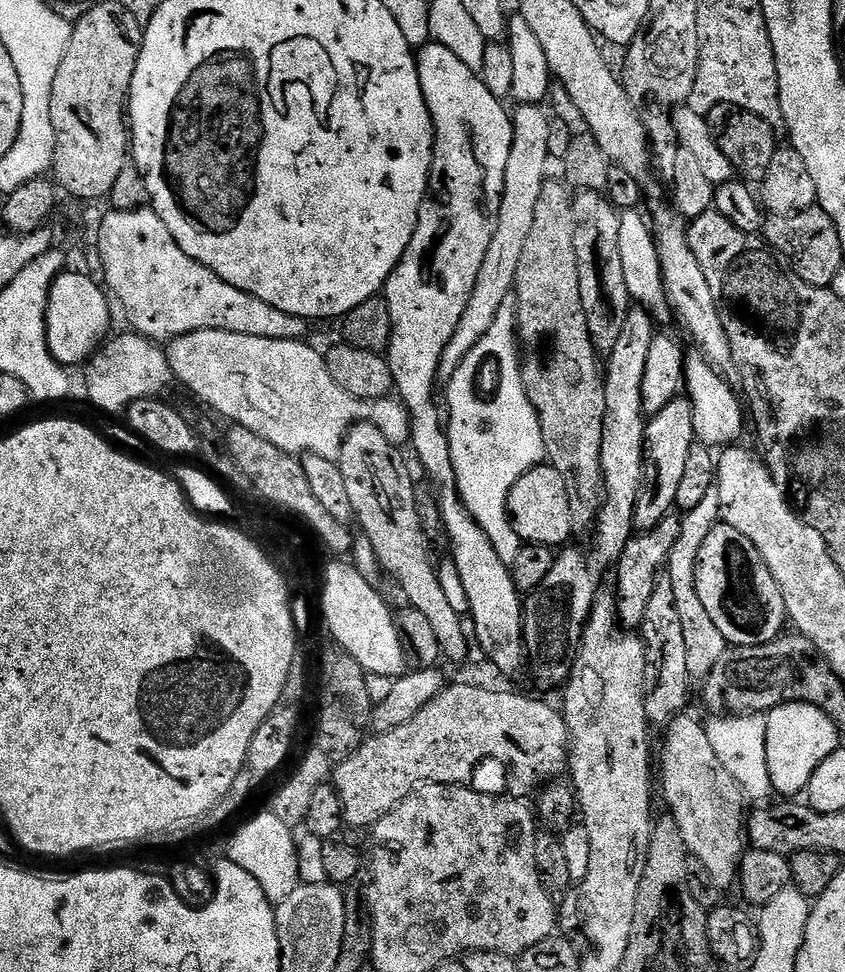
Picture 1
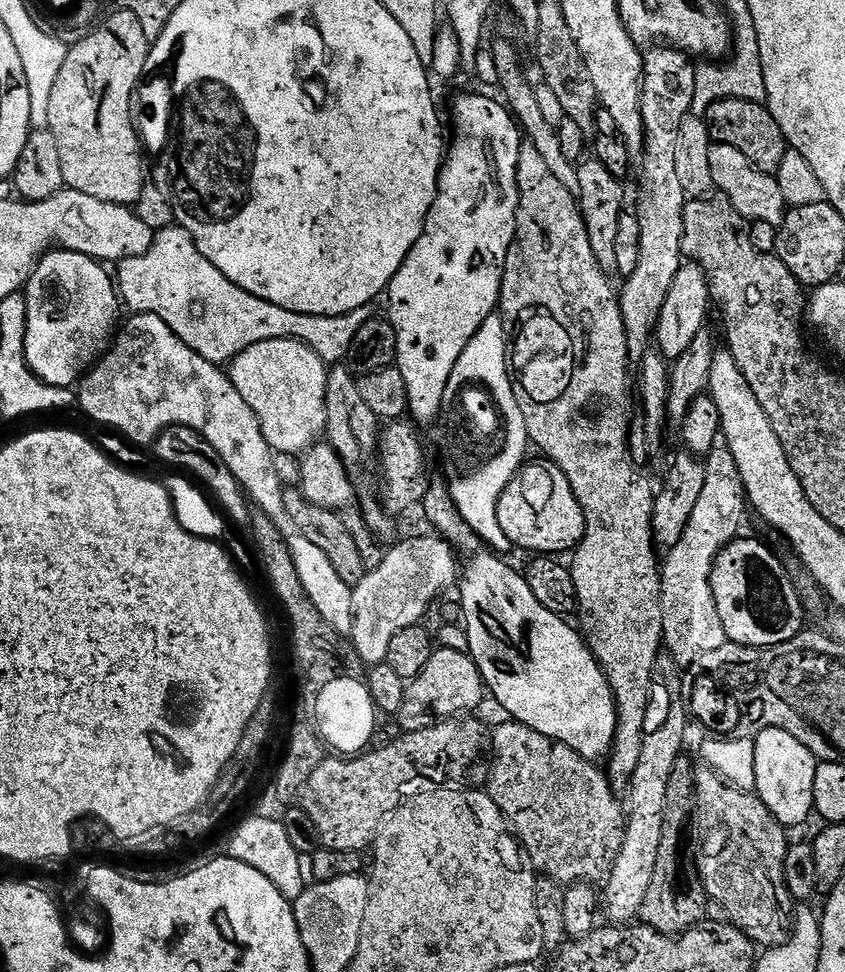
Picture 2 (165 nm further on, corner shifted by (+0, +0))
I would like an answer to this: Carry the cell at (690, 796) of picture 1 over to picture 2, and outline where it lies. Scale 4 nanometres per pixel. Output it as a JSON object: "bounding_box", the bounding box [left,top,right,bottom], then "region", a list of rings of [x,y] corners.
{"bounding_box":[690,766,794,949],"region":[[[700,766],[696,768],[696,803],[692,810],[692,823],[690,825],[690,836],[696,839],[696,856],[694,852],[694,867],[697,872],[700,873],[700,880],[704,884],[705,890],[707,890],[709,897],[713,900],[717,900],[726,906],[726,911],[729,914],[731,923],[736,927],[743,930],[749,938],[752,939],[753,945],[761,946],[765,949],[777,948],[779,944],[785,944],[788,941],[788,933],[792,931],[792,922],[794,919],[794,901],[792,899],[792,891],[788,889],[788,883],[786,882],[786,874],[784,873],[784,862],[786,860],[786,854],[790,847],[790,839],[786,833],[785,825],[779,824],[776,821],[776,816],[765,806],[760,800],[759,796],[752,792],[743,792],[740,788],[734,788],[723,776],[712,771],[707,766]]]}

